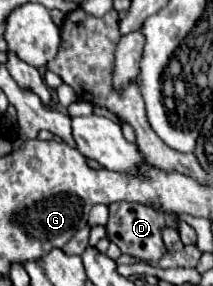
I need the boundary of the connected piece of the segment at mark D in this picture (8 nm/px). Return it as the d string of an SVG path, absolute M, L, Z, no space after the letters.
M114 203L110 205L110 219L106 225L108 239L120 247L122 253L140 257L140 260L157 261L166 253L164 241L162 241L162 231L166 227L176 229L180 223L180 217L176 213L162 213L146 205L136 205L136 203Z

